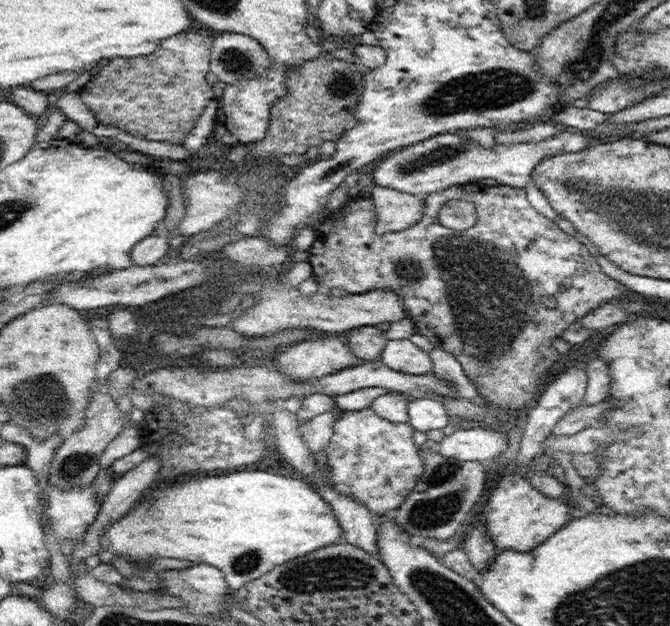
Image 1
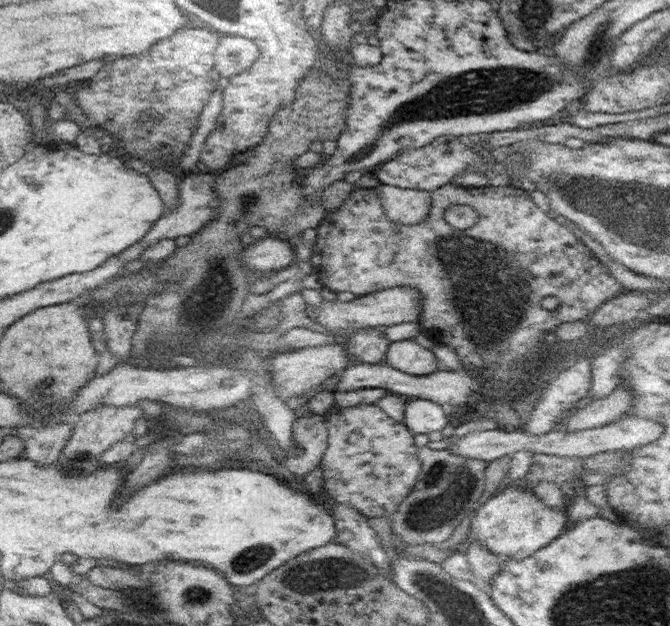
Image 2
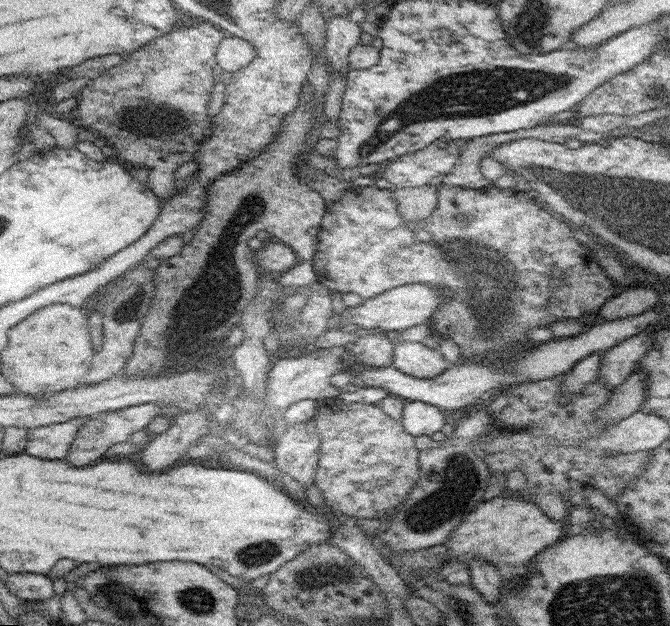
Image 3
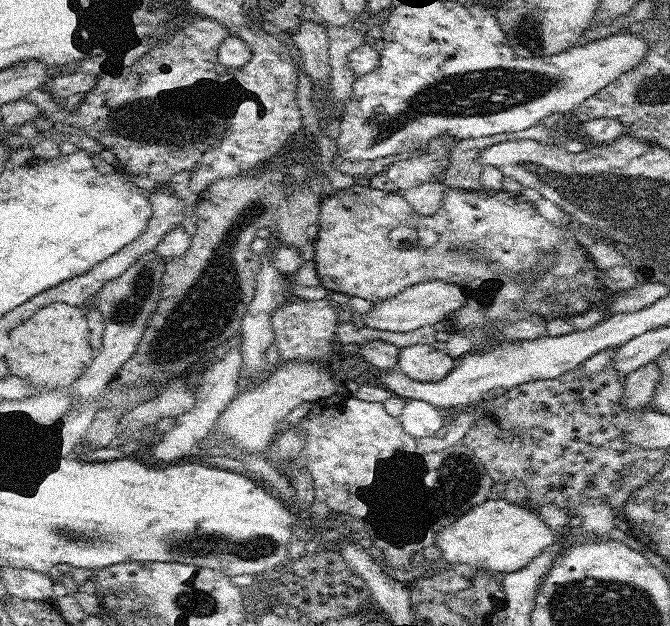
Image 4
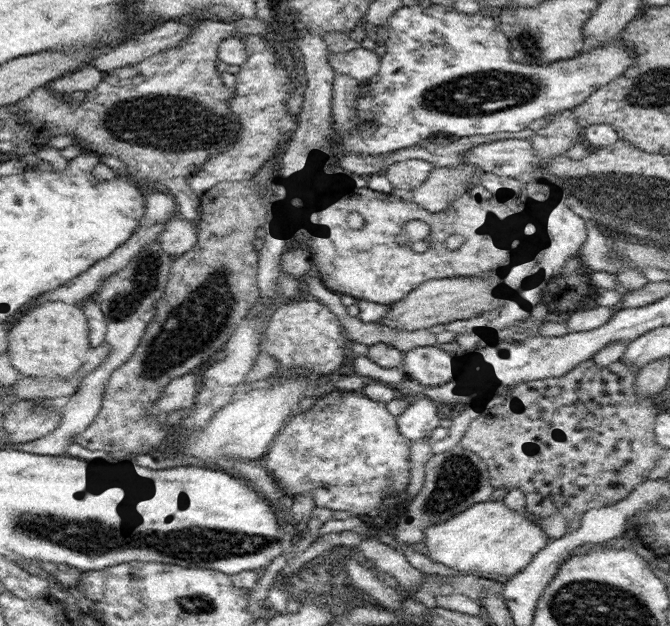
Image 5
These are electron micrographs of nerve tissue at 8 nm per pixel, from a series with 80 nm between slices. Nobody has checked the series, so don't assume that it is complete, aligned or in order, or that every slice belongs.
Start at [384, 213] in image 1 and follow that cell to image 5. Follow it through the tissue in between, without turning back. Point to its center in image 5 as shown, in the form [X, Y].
[444, 185]

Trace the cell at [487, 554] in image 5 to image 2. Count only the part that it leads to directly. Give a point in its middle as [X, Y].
[515, 523]

